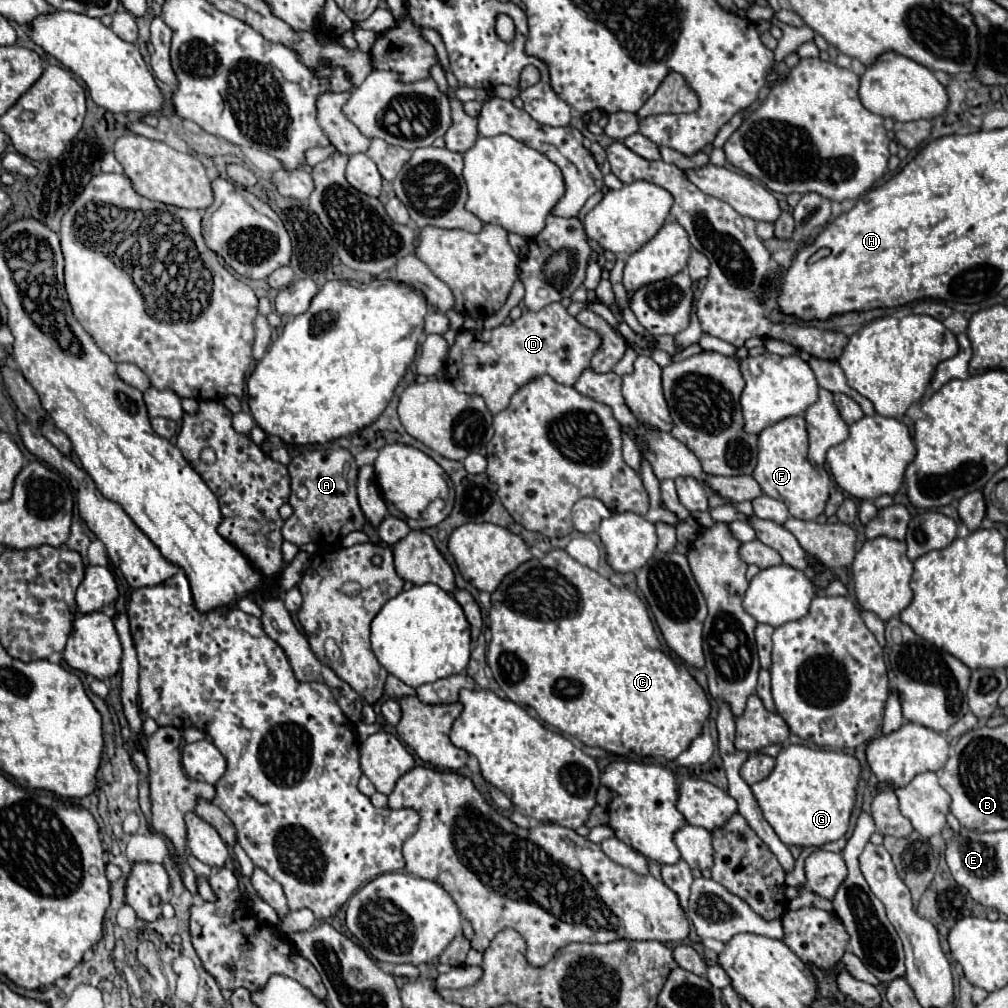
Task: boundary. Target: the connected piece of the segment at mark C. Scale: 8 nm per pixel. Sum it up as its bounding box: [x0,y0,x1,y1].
[487,550,709,760]

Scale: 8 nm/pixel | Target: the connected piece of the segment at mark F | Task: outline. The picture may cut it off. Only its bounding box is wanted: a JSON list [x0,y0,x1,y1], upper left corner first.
[753,418,831,520]

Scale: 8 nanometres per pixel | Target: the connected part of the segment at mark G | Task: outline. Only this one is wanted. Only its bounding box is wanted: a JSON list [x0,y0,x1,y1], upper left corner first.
[751,744,861,846]

